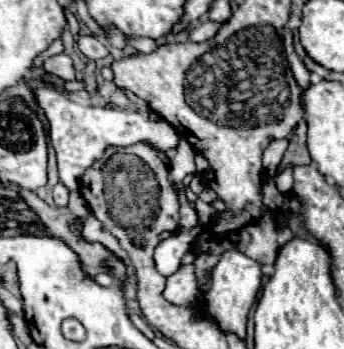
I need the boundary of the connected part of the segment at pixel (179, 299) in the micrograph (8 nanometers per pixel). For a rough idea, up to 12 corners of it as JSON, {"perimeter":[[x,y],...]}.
{"perimeter":[[192,252],[166,280],[162,294],[174,306],[198,306]]}

